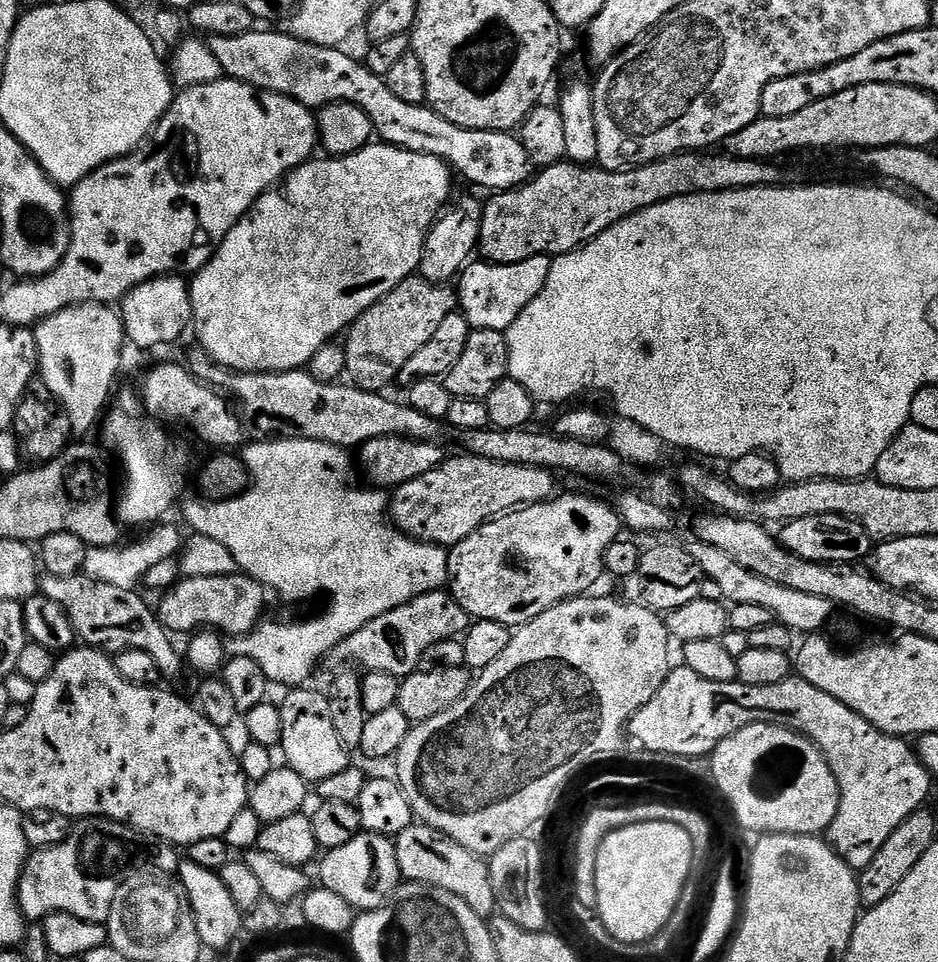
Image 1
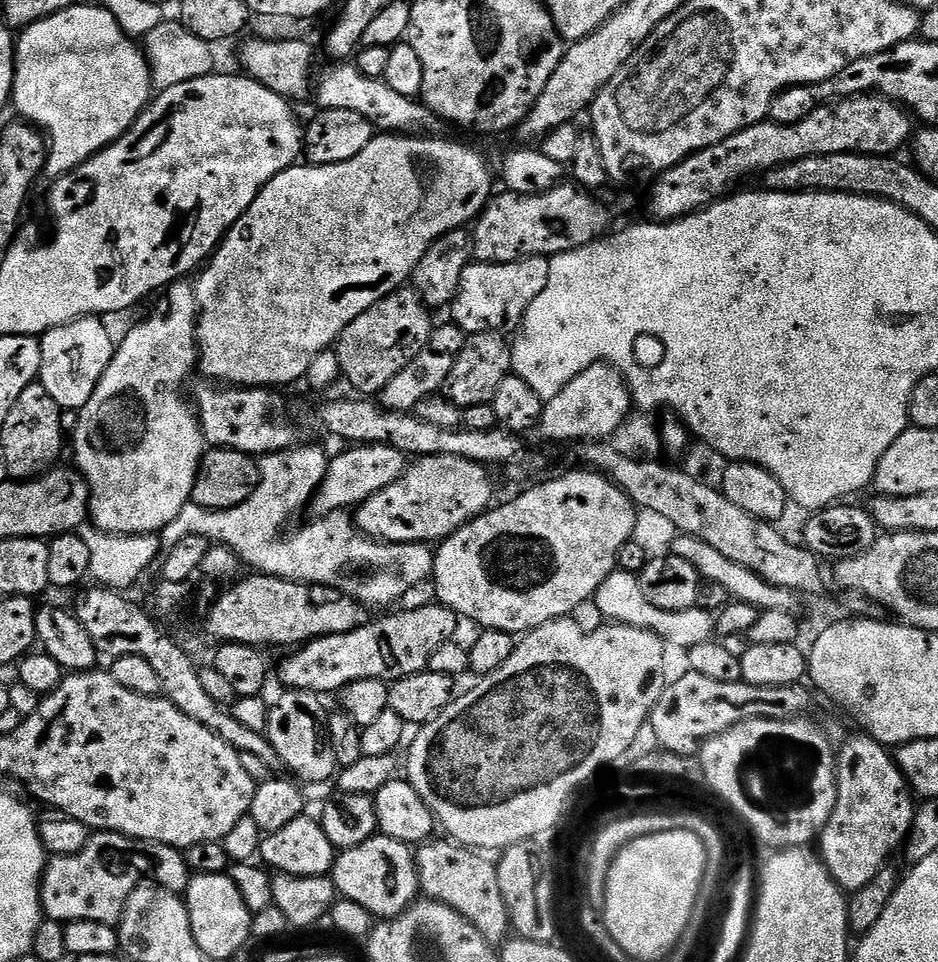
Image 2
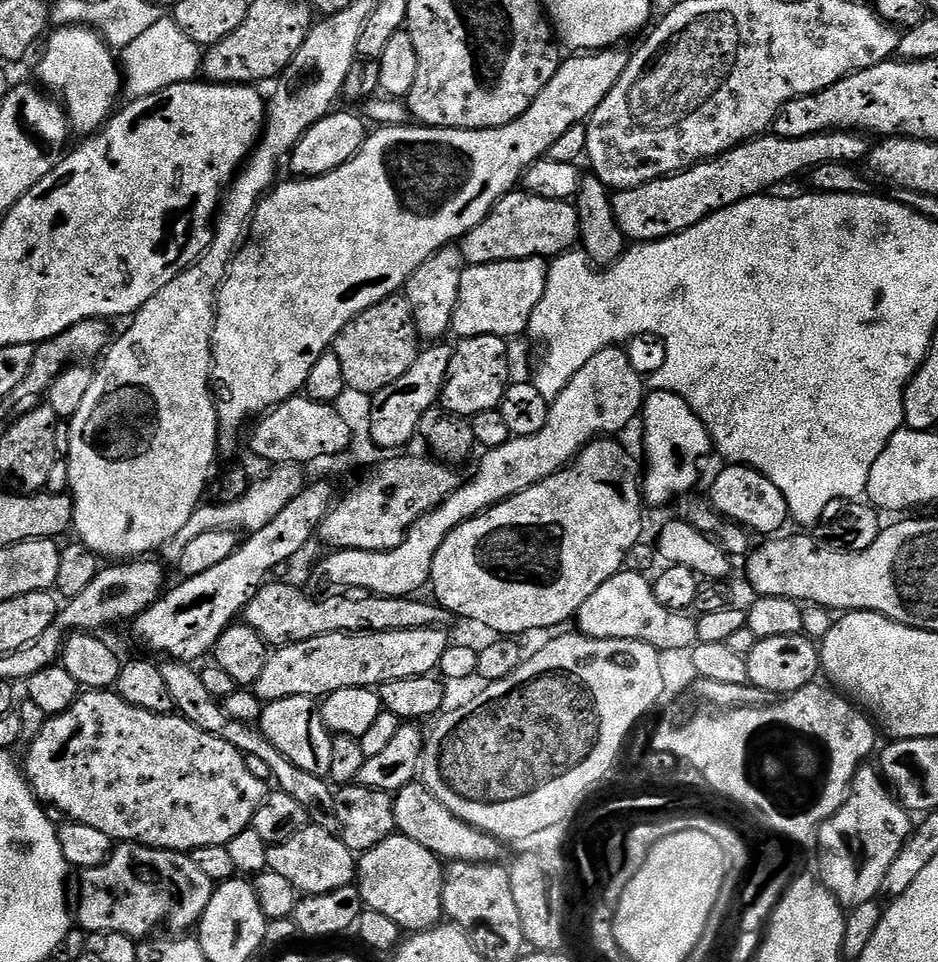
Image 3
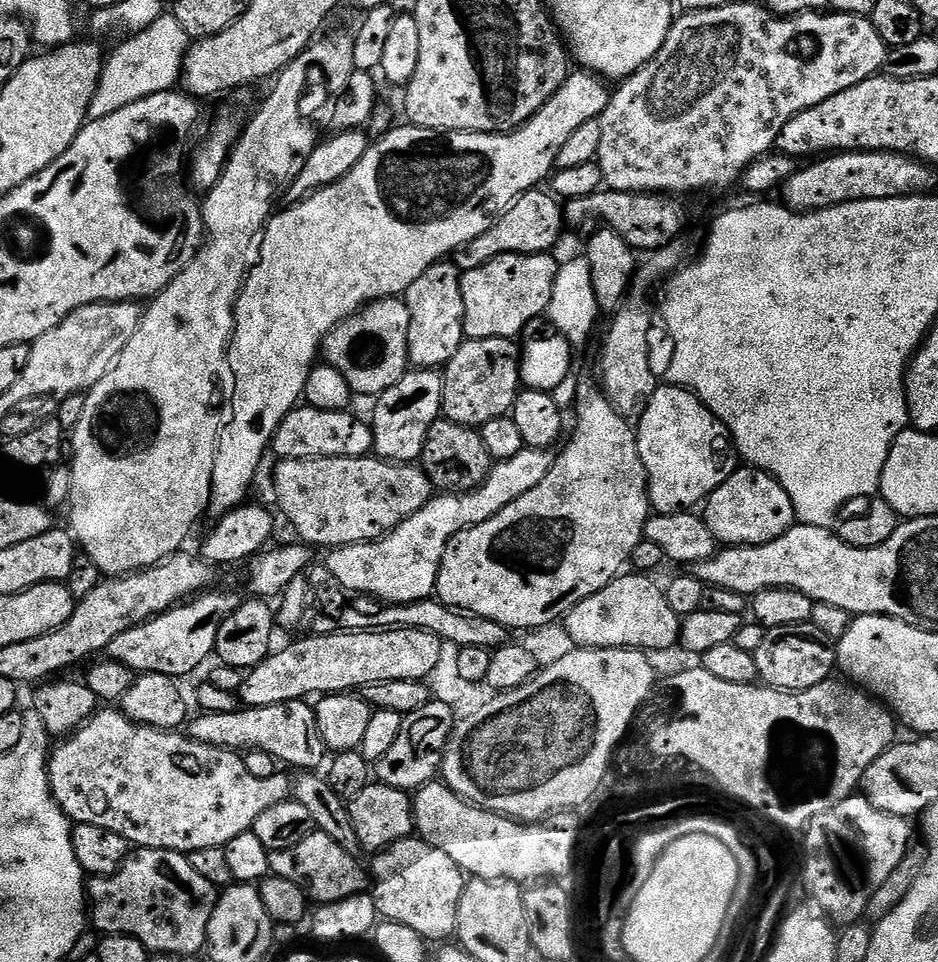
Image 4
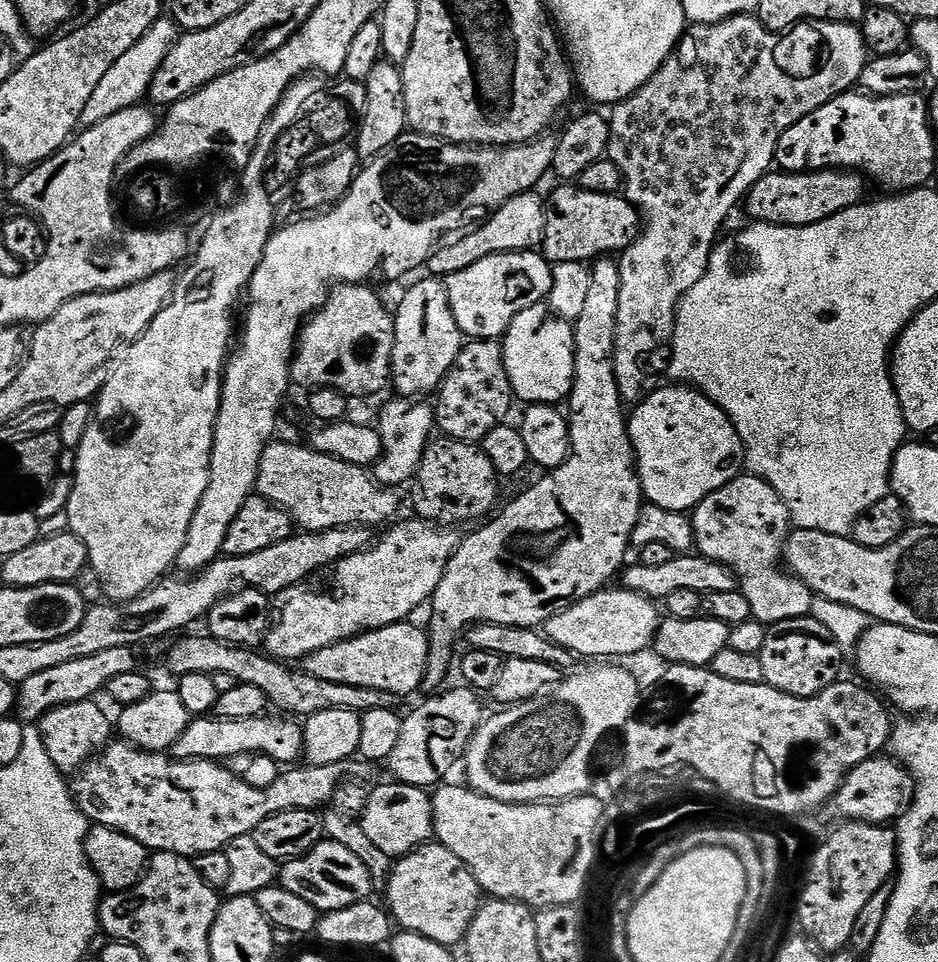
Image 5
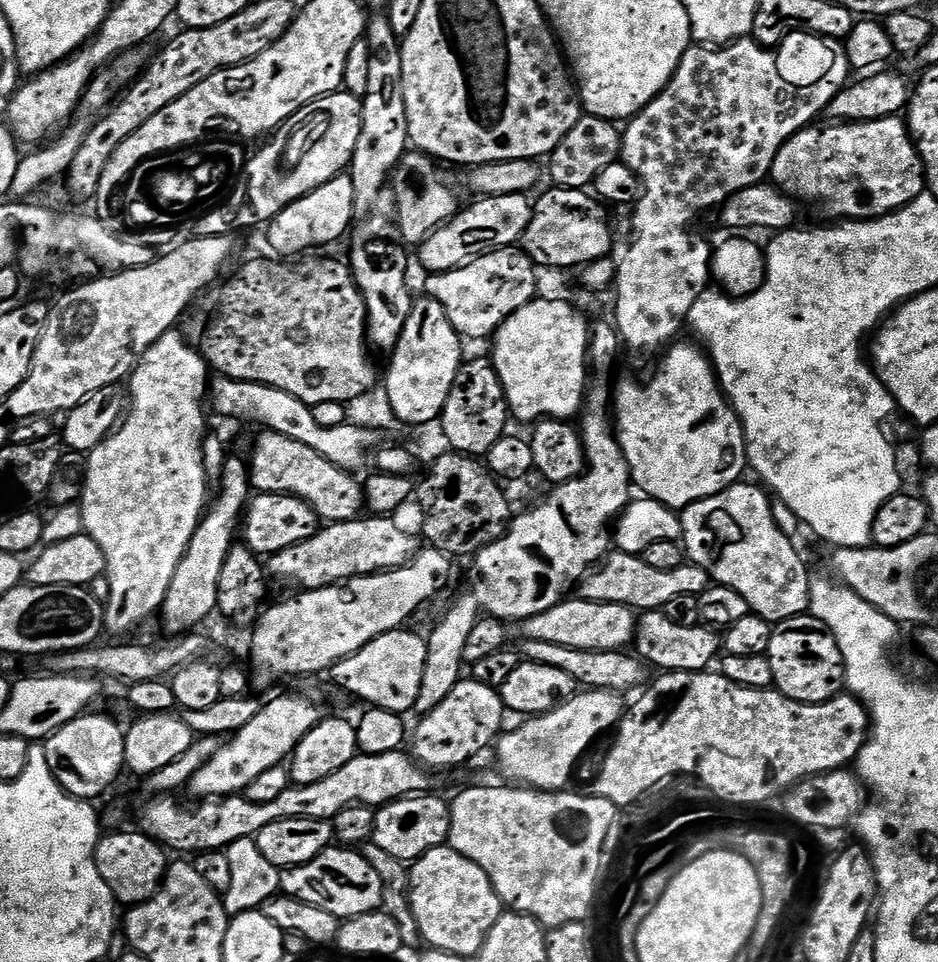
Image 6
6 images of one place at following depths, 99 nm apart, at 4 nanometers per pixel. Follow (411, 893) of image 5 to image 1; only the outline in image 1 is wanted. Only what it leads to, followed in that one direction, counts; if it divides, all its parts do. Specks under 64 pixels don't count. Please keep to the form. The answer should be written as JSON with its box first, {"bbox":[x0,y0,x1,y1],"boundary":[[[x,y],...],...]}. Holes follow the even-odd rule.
{"bbox":[319,831,402,912],"boundary":[[[361,831],[359,836],[350,838],[346,846],[327,849],[323,853],[320,863],[319,883],[326,890],[338,894],[354,910],[360,912],[373,912],[375,908],[381,908],[392,899],[392,893],[400,887],[402,877],[398,870],[398,858],[396,857],[396,845],[387,836],[379,836],[373,832]]]}

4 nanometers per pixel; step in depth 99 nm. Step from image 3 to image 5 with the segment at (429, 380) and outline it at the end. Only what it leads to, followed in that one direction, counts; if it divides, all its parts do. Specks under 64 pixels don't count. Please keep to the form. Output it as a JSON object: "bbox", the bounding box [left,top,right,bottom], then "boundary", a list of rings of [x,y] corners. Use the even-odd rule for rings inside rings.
{"bbox":[370,398,434,489],"boundary":[[[395,398],[388,405],[379,409],[378,431],[380,434],[380,447],[382,449],[380,459],[371,465],[370,471],[374,479],[384,485],[385,488],[399,489],[399,484],[415,481],[416,471],[422,462],[422,454],[427,450],[430,437],[434,432],[434,408],[424,398]]]}

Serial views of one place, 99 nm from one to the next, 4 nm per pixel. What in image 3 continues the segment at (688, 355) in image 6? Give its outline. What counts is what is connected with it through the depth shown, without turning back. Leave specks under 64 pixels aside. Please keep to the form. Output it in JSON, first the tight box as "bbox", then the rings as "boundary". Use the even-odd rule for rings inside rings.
{"bbox":[642,391,714,505],"boundary":[[[649,391],[644,397],[642,421],[644,420],[644,456],[648,459],[648,477],[642,480],[642,496],[649,505],[668,504],[675,498],[684,498],[700,480],[700,463],[713,451],[714,445],[706,426],[694,414],[692,407],[681,396],[673,392]]]}

